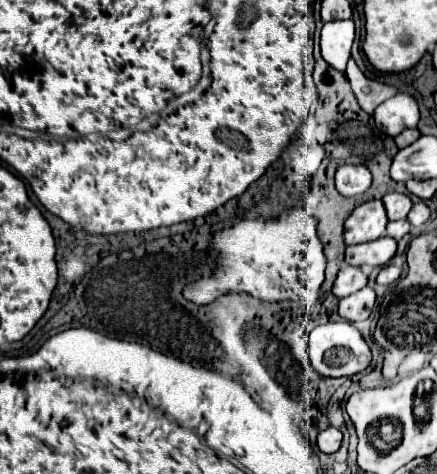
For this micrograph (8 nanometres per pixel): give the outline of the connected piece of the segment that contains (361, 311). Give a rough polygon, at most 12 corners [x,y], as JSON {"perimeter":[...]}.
{"perimeter":[[369,286],[339,302],[349,322],[369,318],[375,292]]}

